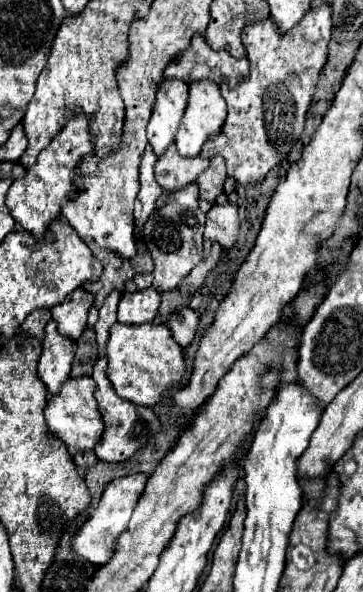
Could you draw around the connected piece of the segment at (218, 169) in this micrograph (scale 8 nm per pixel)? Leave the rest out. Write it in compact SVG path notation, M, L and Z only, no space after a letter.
M218 156L210 160L208 172L204 172L204 176L200 176L198 180L198 188L200 188L200 198L210 202L212 206L216 204L216 198L224 192L224 180L226 180L226 172L224 172L224 160L220 160Z

